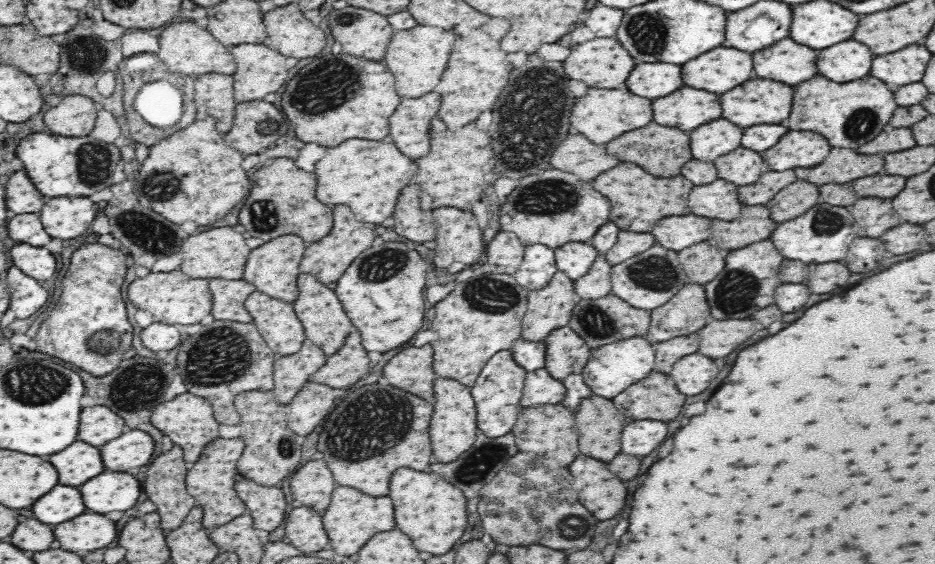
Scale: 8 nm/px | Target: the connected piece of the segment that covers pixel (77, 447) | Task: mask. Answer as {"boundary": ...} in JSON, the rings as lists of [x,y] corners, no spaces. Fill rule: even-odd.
{"boundary":[[[80,440],[74,442],[72,446],[68,446],[66,450],[52,454],[48,458],[48,462],[52,462],[56,466],[60,484],[64,484],[64,486],[80,486],[80,484],[88,482],[90,478],[104,472],[100,450],[96,450],[94,446],[80,442]]]}

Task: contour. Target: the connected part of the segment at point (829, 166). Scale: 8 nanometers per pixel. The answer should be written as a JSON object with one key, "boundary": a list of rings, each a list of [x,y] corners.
{"boundary":[[[832,150],[828,154],[828,158],[812,168],[812,170],[796,170],[798,180],[804,182],[812,182],[812,184],[821,187],[824,184],[844,184],[850,180],[856,180],[860,176],[872,176],[878,174],[884,166],[884,158],[882,156],[864,156],[864,154],[856,154],[854,150]]]}

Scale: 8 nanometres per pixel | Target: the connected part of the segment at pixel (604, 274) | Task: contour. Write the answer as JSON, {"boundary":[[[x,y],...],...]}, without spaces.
{"boundary":[[[598,256],[593,260],[588,272],[574,280],[575,291],[582,299],[594,300],[611,293],[611,268],[612,265],[604,260],[604,256]]]}

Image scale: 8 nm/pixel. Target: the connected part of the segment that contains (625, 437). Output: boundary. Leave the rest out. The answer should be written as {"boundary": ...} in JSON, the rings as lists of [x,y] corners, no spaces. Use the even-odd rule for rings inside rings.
{"boundary":[[[660,420],[632,422],[622,432],[622,452],[634,456],[646,456],[666,440],[666,424]]]}

